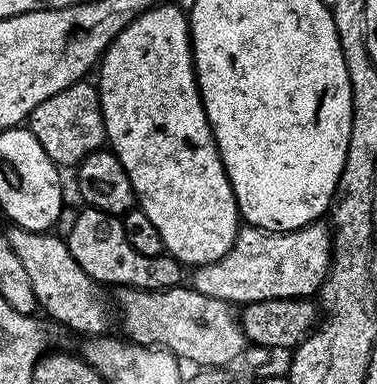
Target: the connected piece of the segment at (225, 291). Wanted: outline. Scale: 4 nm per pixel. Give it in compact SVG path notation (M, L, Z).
M323 221L298 231L262 231L259 227L240 226L225 257L190 272L190 286L197 293L205 293L205 297L217 297L232 305L314 296L331 268L331 236L328 224Z

